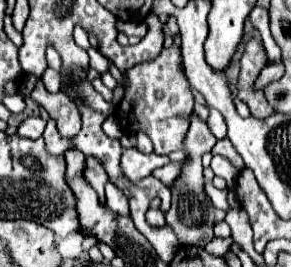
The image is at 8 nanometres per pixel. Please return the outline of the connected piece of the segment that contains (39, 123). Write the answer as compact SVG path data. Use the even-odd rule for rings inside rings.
M28 117L26 121L20 123L16 133L26 137L26 139L38 139L42 135L44 127L46 127L46 119L42 119L42 117Z

